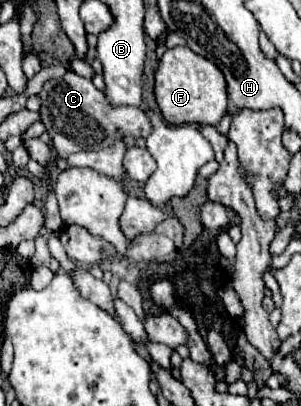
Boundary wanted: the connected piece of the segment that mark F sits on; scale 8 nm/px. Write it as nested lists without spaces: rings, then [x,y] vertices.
[[[176,46],[164,52],[154,74],[154,96],[168,124],[210,124],[216,126],[228,110],[226,82],[220,70],[188,46]]]

